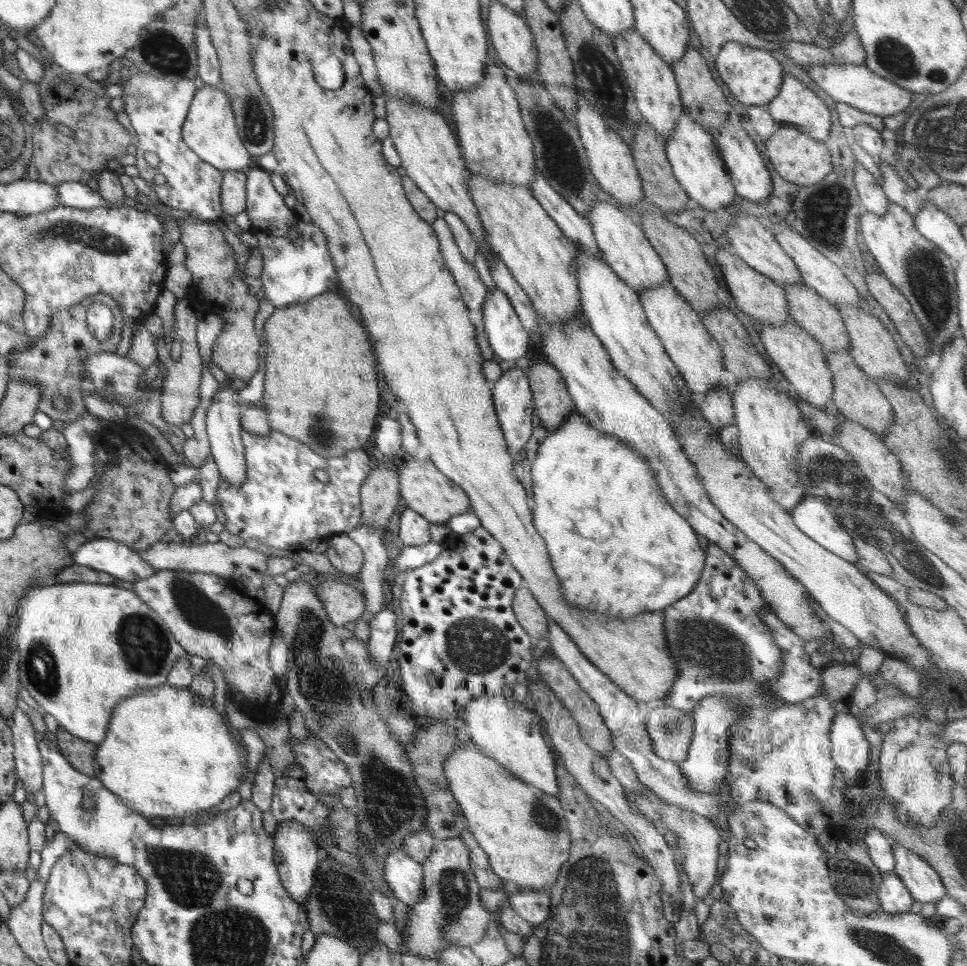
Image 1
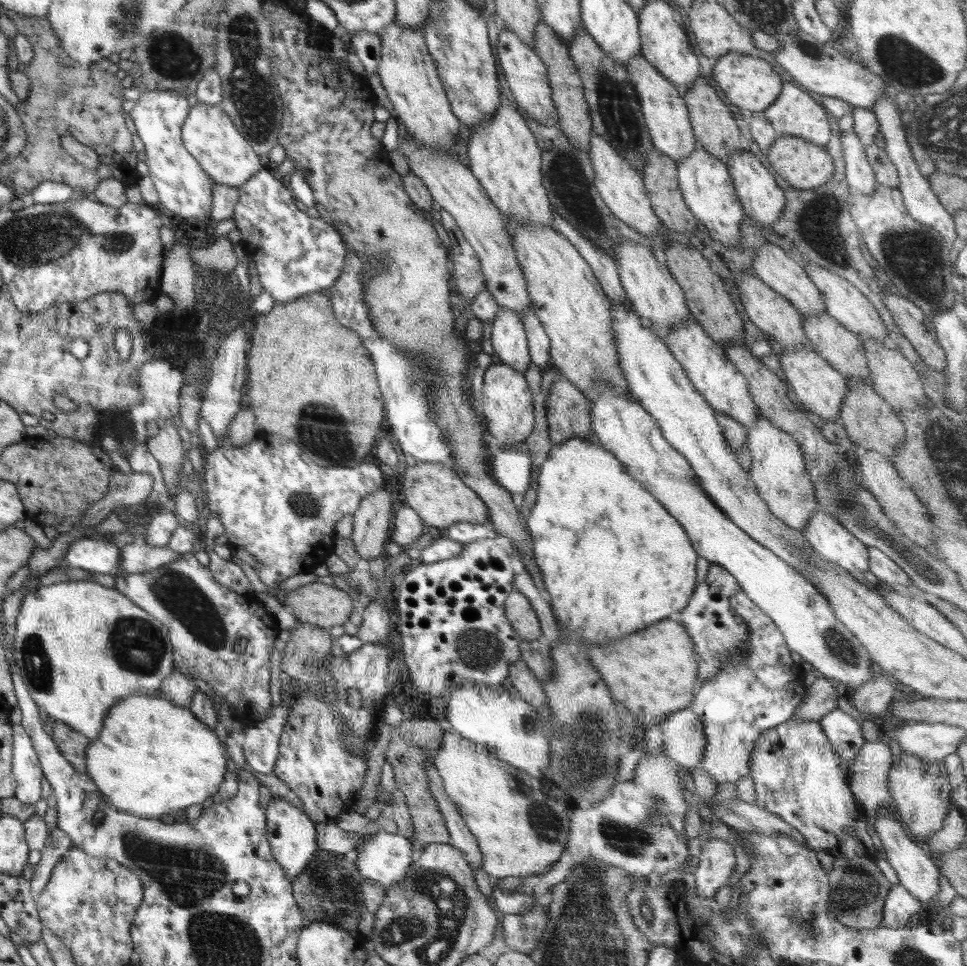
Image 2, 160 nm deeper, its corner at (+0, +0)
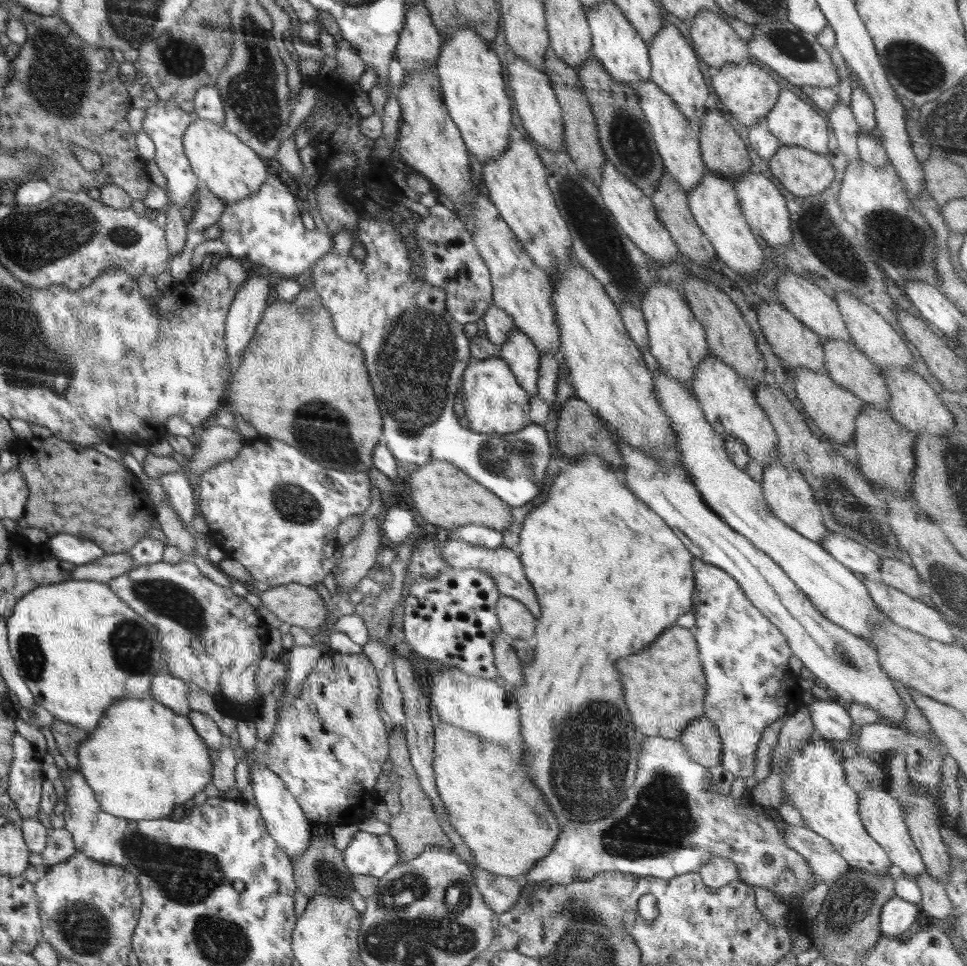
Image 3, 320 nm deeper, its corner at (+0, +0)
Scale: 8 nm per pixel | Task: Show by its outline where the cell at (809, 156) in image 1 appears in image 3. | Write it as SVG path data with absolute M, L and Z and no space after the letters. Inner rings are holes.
M780 146L767 163L774 178L794 196L816 196L824 192L836 176L825 155L798 146Z

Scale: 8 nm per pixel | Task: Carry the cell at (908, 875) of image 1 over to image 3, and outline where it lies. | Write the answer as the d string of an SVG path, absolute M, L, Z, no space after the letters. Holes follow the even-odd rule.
M864 789L858 793L859 815L866 832L884 848L892 866L902 868L903 874L911 879L925 872L925 864L919 850L915 848L906 826L905 810L896 798L893 798L888 789Z

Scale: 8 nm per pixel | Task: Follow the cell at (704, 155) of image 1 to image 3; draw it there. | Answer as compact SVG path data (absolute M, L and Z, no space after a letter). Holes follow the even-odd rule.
M706 169L700 184L688 192L688 206L696 225L708 237L715 254L738 274L753 274L763 263L763 250L741 212L734 183Z

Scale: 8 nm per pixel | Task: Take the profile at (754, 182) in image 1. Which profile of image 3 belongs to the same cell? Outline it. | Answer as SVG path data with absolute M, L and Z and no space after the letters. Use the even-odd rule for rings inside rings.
M751 170L745 172L741 180L735 183L735 191L740 203L741 212L755 234L765 240L772 248L782 248L791 244L790 214L787 210L785 196L782 196L780 189L762 175L762 172Z

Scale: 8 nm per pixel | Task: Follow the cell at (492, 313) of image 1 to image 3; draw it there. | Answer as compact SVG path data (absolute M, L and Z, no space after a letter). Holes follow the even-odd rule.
M515 326L499 351L501 359L508 363L518 384L527 392L529 398L536 396L539 350L533 340Z

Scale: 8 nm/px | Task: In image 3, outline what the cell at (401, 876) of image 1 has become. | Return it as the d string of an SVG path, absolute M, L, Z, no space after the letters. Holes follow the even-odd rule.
M358 831L343 850L343 859L352 875L382 878L399 862L399 852L392 836L384 834L378 837Z

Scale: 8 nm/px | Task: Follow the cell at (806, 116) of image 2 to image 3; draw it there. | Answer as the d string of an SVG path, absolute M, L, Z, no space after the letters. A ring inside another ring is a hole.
M781 90L778 101L765 117L768 130L779 141L781 145L798 146L809 149L822 155L827 153L827 145L829 142L828 124L826 120L818 114L816 107L812 108L802 101L799 96L790 92L790 90Z

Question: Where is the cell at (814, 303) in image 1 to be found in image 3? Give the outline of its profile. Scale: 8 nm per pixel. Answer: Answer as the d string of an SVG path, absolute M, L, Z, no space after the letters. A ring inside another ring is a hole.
M826 338L823 340L822 352L824 352L824 370L830 375L830 378L840 384L842 388L850 391L860 400L873 404L881 410L890 412L890 393L886 386L882 370L875 366L870 359L859 349L856 348L852 341L834 340Z

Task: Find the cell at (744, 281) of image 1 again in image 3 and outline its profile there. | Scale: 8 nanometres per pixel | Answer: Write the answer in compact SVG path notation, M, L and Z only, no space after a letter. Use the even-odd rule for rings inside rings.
M779 301L763 302L757 310L759 325L767 343L774 349L774 355L792 369L805 366L810 370L825 368L823 340L819 334L802 324Z

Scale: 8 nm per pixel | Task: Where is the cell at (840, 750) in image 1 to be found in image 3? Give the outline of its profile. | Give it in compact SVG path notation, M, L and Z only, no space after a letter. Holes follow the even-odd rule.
M836 698L816 699L807 707L813 728L821 737L827 741L850 739L850 728L855 722L850 718L845 703Z

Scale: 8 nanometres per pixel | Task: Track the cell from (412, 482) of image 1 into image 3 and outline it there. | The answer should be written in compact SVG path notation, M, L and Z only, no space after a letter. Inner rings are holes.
M432 461L410 471L410 496L412 504L432 525L453 530L465 524L483 524L488 528L506 530L512 522L507 504L491 490L472 480L466 473L446 461Z

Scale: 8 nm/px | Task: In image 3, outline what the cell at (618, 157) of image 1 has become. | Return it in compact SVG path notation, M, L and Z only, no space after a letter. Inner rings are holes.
M605 161L599 183L599 191L608 211L612 214L615 223L622 227L626 236L644 254L650 256L655 263L676 262L678 249L670 233L664 228L654 209L651 197L646 196L641 188L632 184L625 176L614 168L611 162Z

